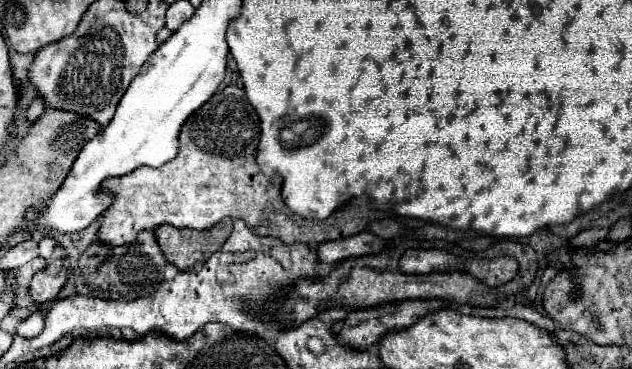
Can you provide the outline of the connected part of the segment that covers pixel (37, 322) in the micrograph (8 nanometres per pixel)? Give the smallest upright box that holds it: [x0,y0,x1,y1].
[17,310,45,338]

